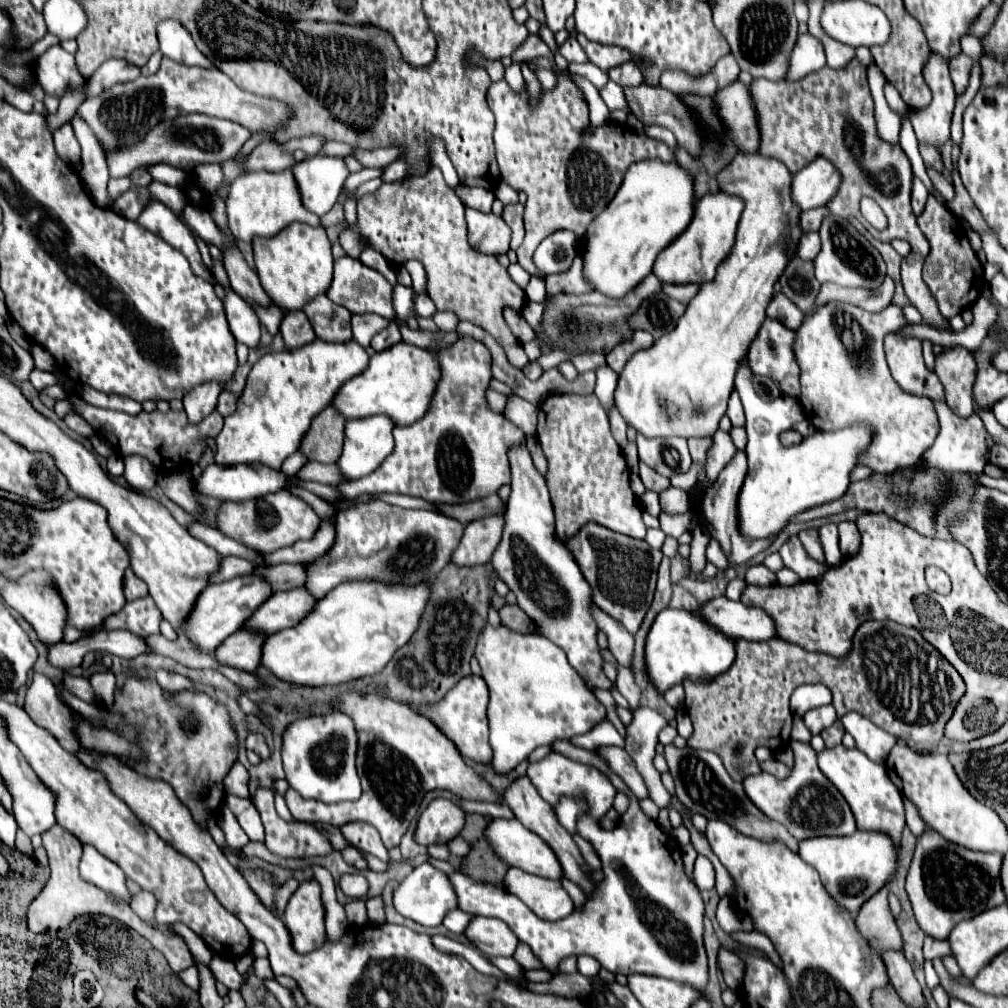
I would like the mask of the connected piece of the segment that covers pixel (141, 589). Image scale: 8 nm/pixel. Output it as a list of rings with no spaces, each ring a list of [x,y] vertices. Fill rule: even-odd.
[[[130,568],[124,576],[124,596],[126,600],[138,600],[138,598],[148,596],[148,586]]]

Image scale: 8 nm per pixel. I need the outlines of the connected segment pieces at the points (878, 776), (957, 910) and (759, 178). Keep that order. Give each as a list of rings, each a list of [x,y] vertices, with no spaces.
[[[840,744],[836,748],[826,748],[824,752],[818,752],[818,766],[822,774],[840,790],[840,794],[850,804],[858,830],[882,832],[882,834],[888,834],[894,844],[900,844],[902,830],[906,826],[904,802],[902,802],[900,790],[888,778],[884,764],[870,760],[858,748],[846,748]]]
[[[926,828],[918,838],[916,852],[906,876],[906,892],[910,896],[916,922],[920,928],[936,938],[946,940],[950,930],[964,918],[972,918],[982,910],[1004,904],[1000,892],[1000,860],[998,852],[972,852],[946,842],[938,832]]]
[[[736,154],[734,160],[718,172],[716,182],[722,192],[730,192],[732,196],[740,196],[744,200],[744,212],[740,216],[736,244],[732,254],[724,264],[720,264],[716,280],[712,284],[702,284],[696,298],[688,304],[686,314],[678,320],[678,326],[654,342],[652,348],[636,352],[628,364],[624,366],[618,388],[616,388],[616,408],[638,434],[646,438],[658,436],[712,436],[718,428],[720,416],[726,412],[728,396],[734,388],[736,364],[746,356],[750,342],[754,340],[764,316],[768,300],[774,294],[774,282],[778,280],[784,264],[794,256],[794,246],[802,236],[798,228],[800,210],[790,200],[790,182],[792,176],[784,164],[772,158],[764,158],[756,154]]]

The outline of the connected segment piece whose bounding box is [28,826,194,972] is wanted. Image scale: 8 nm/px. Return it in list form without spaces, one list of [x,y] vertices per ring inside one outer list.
[[[52,826],[48,832],[42,834],[42,840],[44,840],[44,848],[46,848],[48,858],[50,858],[52,874],[50,874],[50,880],[46,882],[46,886],[42,888],[42,892],[30,904],[30,910],[28,910],[28,930],[30,932],[40,934],[40,932],[46,932],[46,930],[62,930],[62,928],[68,928],[78,916],[104,914],[104,916],[110,916],[110,918],[116,918],[116,920],[124,922],[126,926],[130,926],[138,934],[142,934],[156,950],[160,950],[166,956],[166,960],[168,960],[168,964],[174,972],[180,972],[180,970],[194,964],[192,954],[186,948],[184,940],[174,940],[174,938],[168,938],[160,932],[154,932],[154,928],[148,926],[144,920],[140,920],[128,904],[118,904],[116,898],[104,894],[100,888],[96,888],[94,884],[88,884],[80,878],[78,862],[80,862],[82,844],[74,834],[66,832],[60,826]]]

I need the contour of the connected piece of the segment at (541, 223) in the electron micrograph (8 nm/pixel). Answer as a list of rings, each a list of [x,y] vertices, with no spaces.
[[[566,70],[556,72],[556,78],[558,84],[552,90],[544,90],[536,106],[528,104],[528,86],[522,92],[514,92],[506,80],[500,80],[488,88],[488,106],[496,116],[494,142],[496,142],[496,158],[502,172],[502,180],[506,184],[512,184],[512,188],[524,190],[528,194],[526,212],[524,212],[526,238],[522,246],[516,250],[516,254],[518,254],[518,264],[522,264],[522,268],[528,270],[530,274],[542,274],[532,262],[532,254],[540,244],[540,240],[552,234],[554,230],[572,230],[576,232],[576,236],[582,236],[586,232],[586,226],[608,206],[608,202],[618,192],[630,164],[646,158],[658,158],[662,162],[672,160],[672,152],[664,142],[644,134],[636,134],[632,132],[632,128],[628,128],[628,124],[622,122],[608,120],[596,128],[594,136],[580,136],[580,130],[588,124],[588,114],[590,114],[588,100]]]

